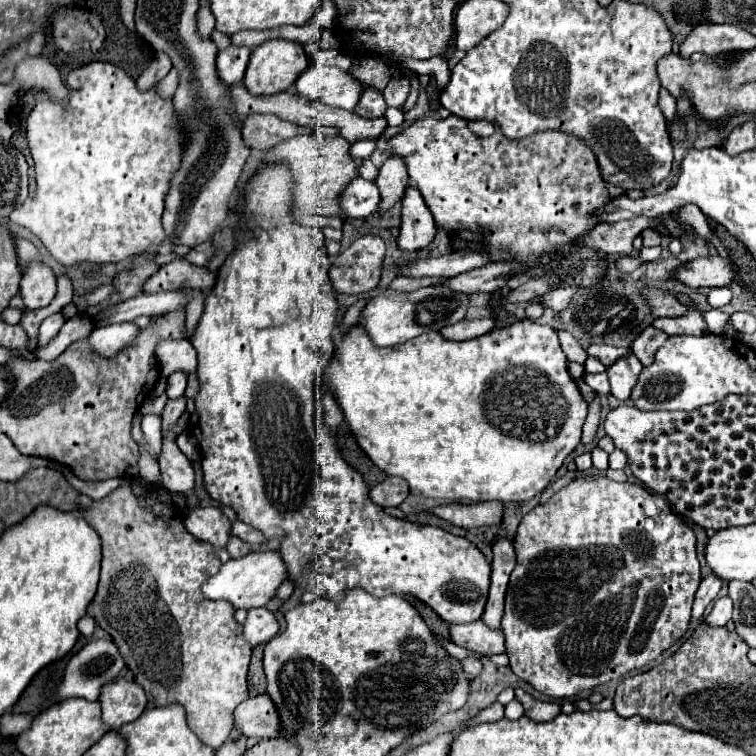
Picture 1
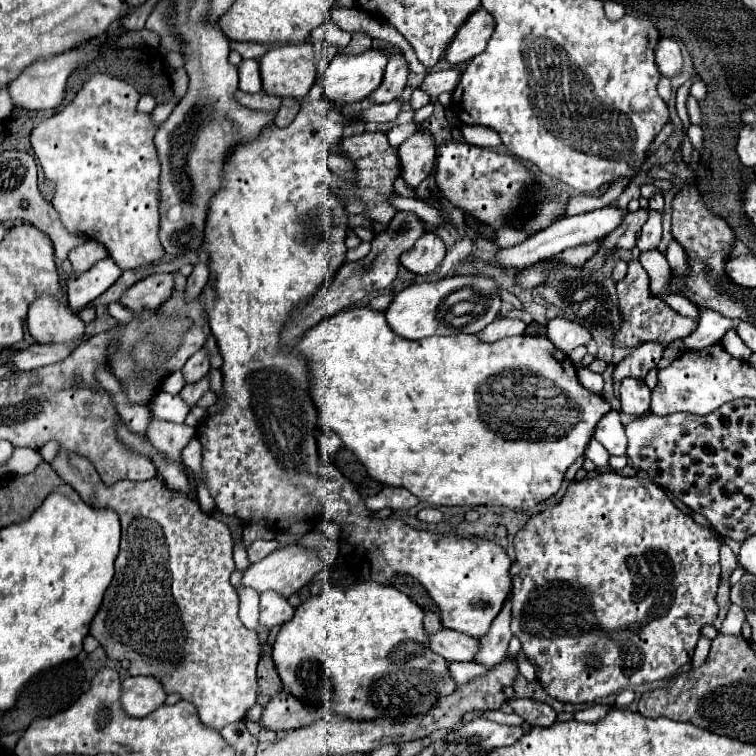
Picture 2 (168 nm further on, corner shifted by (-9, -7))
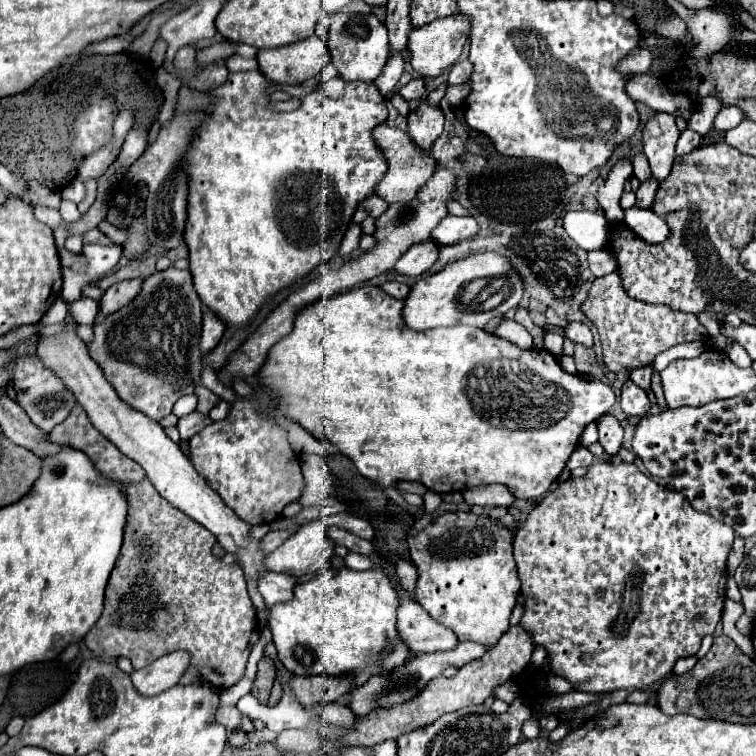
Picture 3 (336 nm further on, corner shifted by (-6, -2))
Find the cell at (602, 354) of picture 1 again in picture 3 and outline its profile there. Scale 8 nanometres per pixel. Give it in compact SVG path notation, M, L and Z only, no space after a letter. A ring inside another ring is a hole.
M642 366L642 368L636 368L630 372L630 378L636 386L640 386L642 390L650 390L650 380L652 380L652 368L650 366Z

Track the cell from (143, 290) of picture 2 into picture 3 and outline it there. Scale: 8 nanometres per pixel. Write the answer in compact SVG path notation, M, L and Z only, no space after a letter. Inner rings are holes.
M142 278L124 280L124 282L118 282L118 284L110 286L110 288L104 292L102 300L100 300L100 312L102 312L104 316L114 314L116 310L120 310L120 308L126 306L128 302L132 302L132 298L138 296L140 286L142 286Z

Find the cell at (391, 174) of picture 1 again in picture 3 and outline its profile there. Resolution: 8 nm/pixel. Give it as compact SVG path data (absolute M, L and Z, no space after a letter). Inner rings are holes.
M420 98L416 110L408 114L408 136L422 148L428 150L434 140L440 136L444 128L444 112L440 106L428 102L428 98Z

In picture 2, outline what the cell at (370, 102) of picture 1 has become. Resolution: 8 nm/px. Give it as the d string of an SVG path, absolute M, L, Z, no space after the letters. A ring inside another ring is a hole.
M403 55L391 57L389 63L387 63L387 69L385 69L385 75L383 75L383 81L381 81L379 89L369 95L371 103L381 105L381 103L389 103L389 101L397 99L405 89L407 75L409 75L409 69L407 69L405 57Z

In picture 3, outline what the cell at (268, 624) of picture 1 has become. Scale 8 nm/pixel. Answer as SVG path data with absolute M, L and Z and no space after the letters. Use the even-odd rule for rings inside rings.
M264 574L258 582L258 590L266 602L266 606L274 606L276 602L288 602L294 594L294 584L296 578L292 578L292 574Z

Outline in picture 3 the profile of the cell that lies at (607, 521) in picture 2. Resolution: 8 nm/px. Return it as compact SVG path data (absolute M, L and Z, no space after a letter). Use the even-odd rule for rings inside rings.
M596 462L596 464L592 464L592 466L588 468L586 476L582 476L582 478L570 478L570 480L562 482L556 490L548 492L548 494L542 498L542 502L532 508L532 512L528 514L524 526L518 528L518 532L516 532L516 538L514 538L514 560L516 560L516 566L518 566L518 576L520 576L520 580L522 580L522 596L524 596L524 602L526 602L526 610L524 610L524 616L522 616L522 622L520 622L520 624L522 624L524 630L528 630L528 632L534 636L536 646L544 646L544 648L548 650L548 662L550 662L552 672L554 672L556 676L562 676L562 678L566 678L568 682L572 682L572 684L576 686L576 690L580 690L580 692L646 690L646 688L650 688L652 684L656 684L658 680L664 680L664 678L672 672L672 668L674 668L674 664L676 664L678 658L696 656L696 652L698 652L698 648L700 648L700 644L702 644L702 638L708 636L708 634L714 634L714 628L716 628L716 624L720 622L722 606L724 606L724 598L726 598L726 582L728 582L726 558L728 558L728 552L730 552L730 548L732 548L732 542L734 542L734 530L732 530L730 526L718 522L718 520L712 518L710 514L704 514L704 512L694 510L694 508L690 506L690 502L688 502L680 492L670 490L670 488L664 488L664 486L660 486L658 482L650 480L646 474L642 474L642 472L636 468L636 464L620 464L620 466L614 466L612 462ZM584 654L590 654L590 662L584 662L584 660L582 660Z

